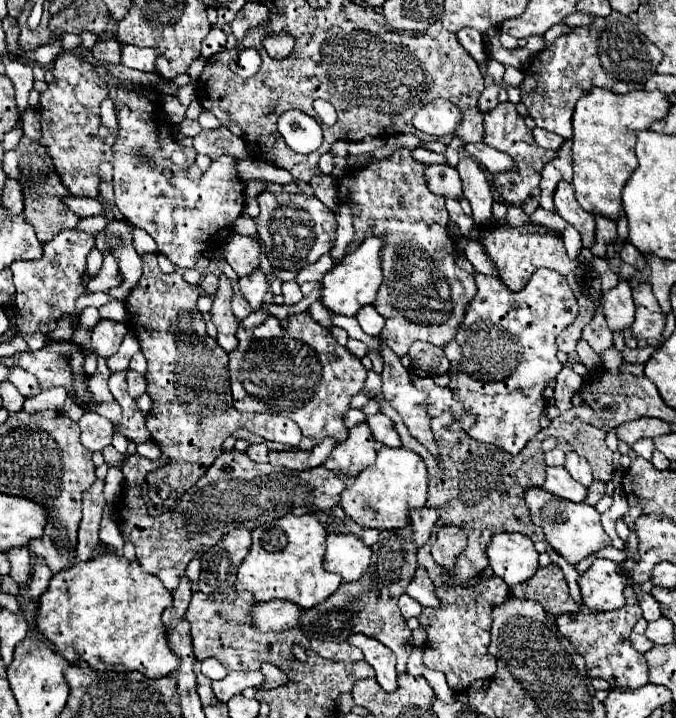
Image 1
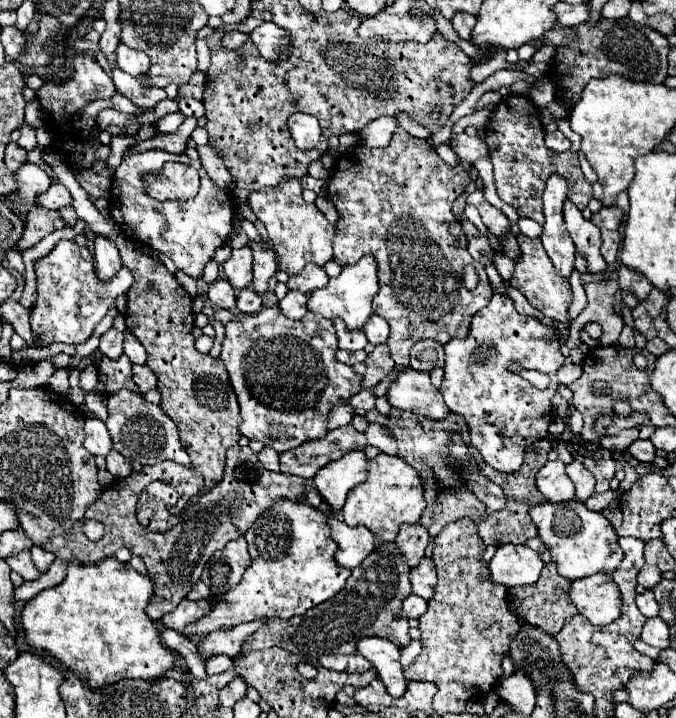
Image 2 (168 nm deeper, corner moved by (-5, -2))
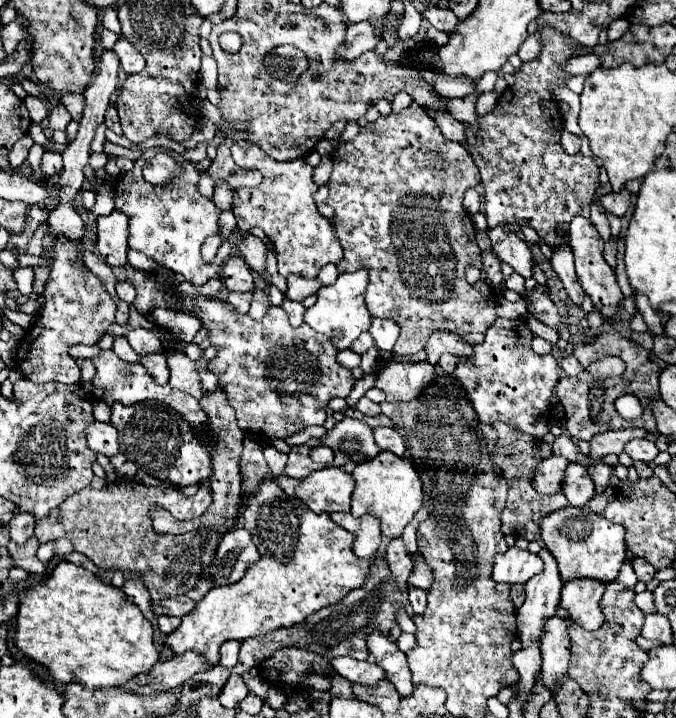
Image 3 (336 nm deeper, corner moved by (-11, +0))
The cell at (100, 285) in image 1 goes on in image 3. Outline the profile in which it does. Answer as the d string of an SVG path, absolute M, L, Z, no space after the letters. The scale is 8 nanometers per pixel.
M114 210L108 216L98 216L98 252L108 266L126 266L128 252L128 216Z

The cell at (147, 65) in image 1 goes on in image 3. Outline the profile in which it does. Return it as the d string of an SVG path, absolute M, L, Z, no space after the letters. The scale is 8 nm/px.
M120 38L116 44L114 44L114 48L112 48L114 52L116 52L116 56L118 56L118 60L120 60L120 66L122 66L122 70L126 72L126 74L134 74L134 72L142 72L144 70L144 58L142 58L142 54L128 42L128 40L124 40L124 38Z

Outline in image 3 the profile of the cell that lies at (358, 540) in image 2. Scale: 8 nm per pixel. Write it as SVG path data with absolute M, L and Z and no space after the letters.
M330 514L330 518L344 530L356 536L354 554L360 558L374 558L380 546L380 520L372 514L354 518L352 514Z

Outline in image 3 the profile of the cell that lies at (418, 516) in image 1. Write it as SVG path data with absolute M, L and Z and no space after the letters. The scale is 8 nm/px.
M396 538L396 540L392 540L388 544L386 562L388 562L388 568L390 568L392 576L394 576L396 588L404 590L408 586L408 576L410 576L410 570L412 570L412 558L410 558L410 554L404 548L400 538Z

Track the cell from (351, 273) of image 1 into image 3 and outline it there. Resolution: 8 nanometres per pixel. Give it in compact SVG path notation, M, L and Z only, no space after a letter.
M366 270L360 272L352 272L352 274L340 274L338 280L332 286L320 288L316 292L316 304L312 308L306 310L304 314L304 322L308 326L312 326L316 332L322 332L330 338L330 342L338 348L350 348L350 344L362 334L368 332L372 316L366 308L364 302L364 290L368 286L368 278L366 278Z

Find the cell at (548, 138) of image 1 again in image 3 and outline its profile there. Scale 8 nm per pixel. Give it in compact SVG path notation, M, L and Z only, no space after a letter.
M564 130L560 144L562 144L566 154L578 154L580 152L580 138L576 134L570 134L570 132Z

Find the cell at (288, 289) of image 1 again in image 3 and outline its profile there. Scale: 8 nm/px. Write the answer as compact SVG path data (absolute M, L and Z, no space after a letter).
M284 298L282 308L286 310L292 326L300 326L300 324L302 324L302 320L304 320L304 310L306 310L306 308L304 308L300 302L292 302L292 300Z

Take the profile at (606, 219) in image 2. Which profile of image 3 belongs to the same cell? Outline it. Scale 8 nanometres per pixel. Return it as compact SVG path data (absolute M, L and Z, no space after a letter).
M622 188L620 192L608 192L608 194L604 194L604 196L600 196L600 202L602 202L602 206L608 210L608 212L612 212L614 216L624 216L624 212L628 210L628 206L630 206L630 192L626 190L626 188Z

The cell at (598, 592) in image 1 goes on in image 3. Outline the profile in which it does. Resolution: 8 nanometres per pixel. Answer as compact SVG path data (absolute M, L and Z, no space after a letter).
M590 578L564 582L560 592L560 606L568 618L584 630L596 630L602 626L604 616L600 614L600 598L606 584L592 582Z

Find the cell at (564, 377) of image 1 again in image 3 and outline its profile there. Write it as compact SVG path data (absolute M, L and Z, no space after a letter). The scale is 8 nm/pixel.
M564 356L564 358L560 360L560 368L562 368L564 374L570 374L570 376L580 374L580 372L584 370L584 368L580 366L580 362L578 362L574 356Z

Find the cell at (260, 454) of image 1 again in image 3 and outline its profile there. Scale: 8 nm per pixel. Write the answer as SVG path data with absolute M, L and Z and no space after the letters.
M266 446L264 448L264 458L266 458L266 462L268 462L268 468L270 468L270 474L272 476L280 476L280 474L284 474L284 466L286 466L286 454L282 454L282 452L278 452L276 448L272 448L272 446Z

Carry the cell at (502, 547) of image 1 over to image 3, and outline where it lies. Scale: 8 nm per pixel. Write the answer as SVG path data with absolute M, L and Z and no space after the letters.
M516 546L508 548L504 554L496 554L492 562L492 580L506 584L524 584L532 576L540 574L542 562L530 550L520 550Z

